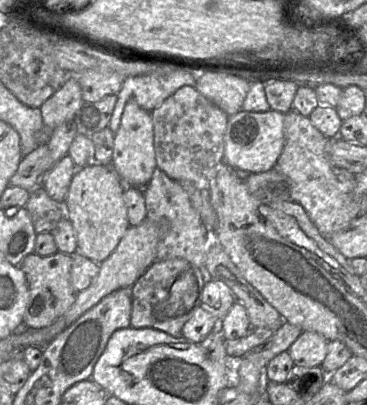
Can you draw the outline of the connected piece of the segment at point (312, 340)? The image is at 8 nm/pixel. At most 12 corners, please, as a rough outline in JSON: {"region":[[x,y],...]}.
{"region":[[303,331],[288,353],[296,365],[318,367],[327,339]]}

